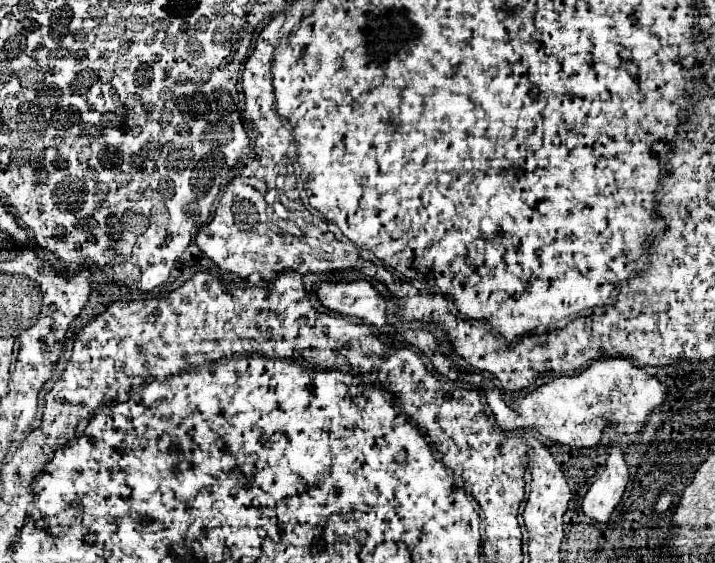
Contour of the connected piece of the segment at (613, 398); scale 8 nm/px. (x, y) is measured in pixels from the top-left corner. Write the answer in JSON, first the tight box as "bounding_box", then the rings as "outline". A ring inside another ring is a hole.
{"bounding_box":[490,359,668,449],"outline":[[[628,359],[594,361],[590,369],[578,375],[558,377],[526,397],[518,397],[510,405],[508,399],[504,399],[504,393],[494,393],[498,391],[492,391],[490,395],[490,409],[500,429],[532,429],[548,441],[572,449],[596,447],[608,425],[616,427],[618,433],[640,433],[648,421],[648,415],[668,401],[668,387]]]}

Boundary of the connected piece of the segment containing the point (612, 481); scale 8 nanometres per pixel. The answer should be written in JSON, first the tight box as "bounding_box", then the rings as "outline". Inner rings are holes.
{"bounding_box":[582,445,628,523],"outline":[[[612,445],[604,473],[590,485],[584,501],[582,513],[594,521],[608,523],[614,509],[618,507],[628,483],[628,467],[624,463],[622,451]]]}

